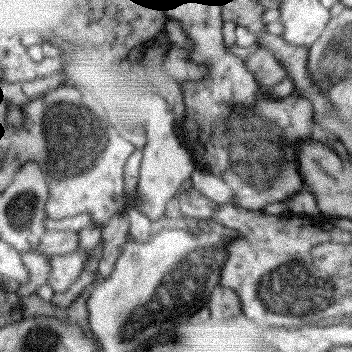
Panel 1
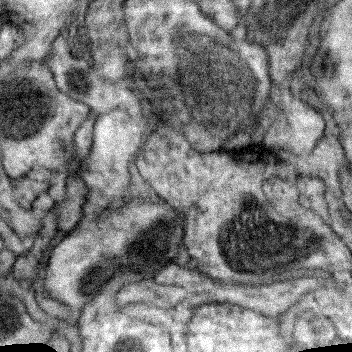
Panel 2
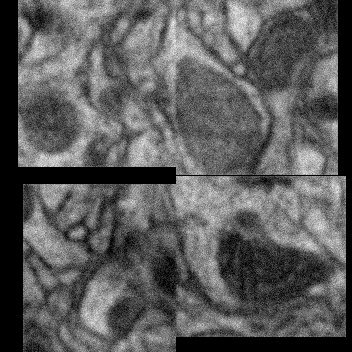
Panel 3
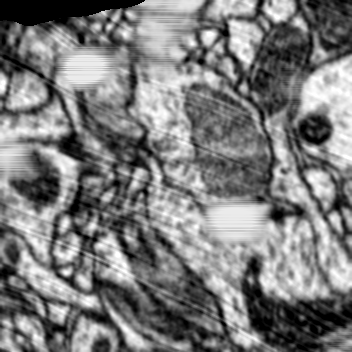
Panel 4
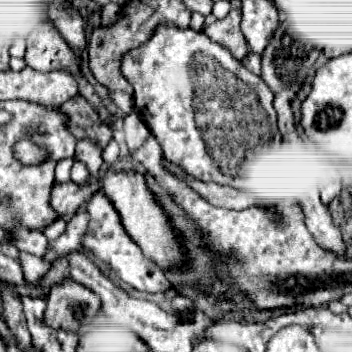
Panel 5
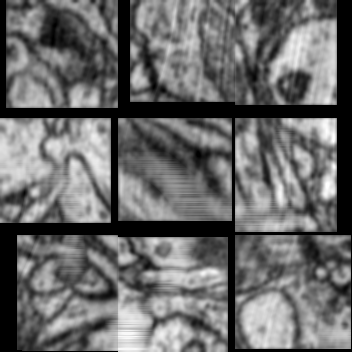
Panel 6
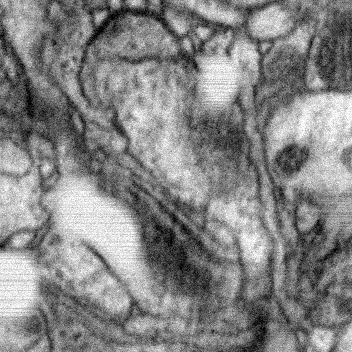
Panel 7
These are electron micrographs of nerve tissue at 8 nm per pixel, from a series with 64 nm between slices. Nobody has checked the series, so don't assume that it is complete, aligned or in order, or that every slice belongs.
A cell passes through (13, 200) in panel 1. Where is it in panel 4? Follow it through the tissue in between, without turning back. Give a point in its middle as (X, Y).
(43, 280)

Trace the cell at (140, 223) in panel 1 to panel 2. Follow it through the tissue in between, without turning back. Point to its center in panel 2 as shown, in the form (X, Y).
(98, 202)

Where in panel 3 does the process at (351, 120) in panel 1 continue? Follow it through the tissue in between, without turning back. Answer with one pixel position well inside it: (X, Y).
(276, 62)

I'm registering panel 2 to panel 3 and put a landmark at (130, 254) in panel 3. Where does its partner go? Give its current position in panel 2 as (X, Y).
(102, 229)

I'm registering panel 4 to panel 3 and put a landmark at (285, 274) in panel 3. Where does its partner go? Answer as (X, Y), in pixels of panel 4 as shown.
(300, 326)

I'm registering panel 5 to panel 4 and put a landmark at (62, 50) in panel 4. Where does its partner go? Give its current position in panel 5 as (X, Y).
(80, 11)

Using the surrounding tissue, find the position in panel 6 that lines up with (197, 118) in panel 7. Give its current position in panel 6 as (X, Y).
(219, 48)

